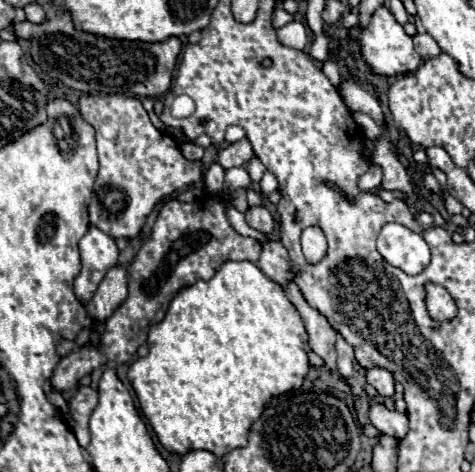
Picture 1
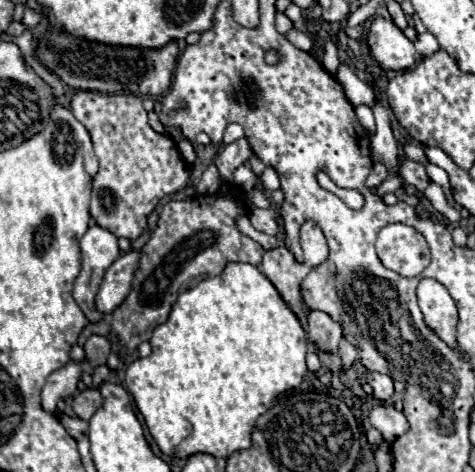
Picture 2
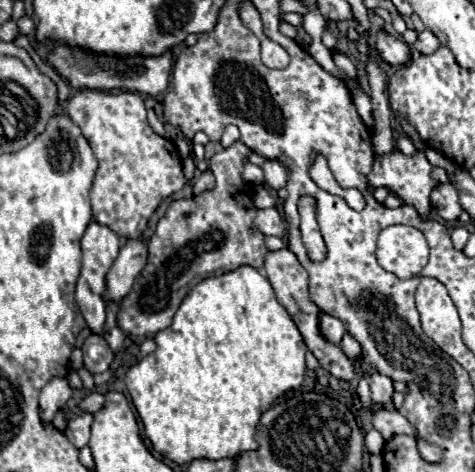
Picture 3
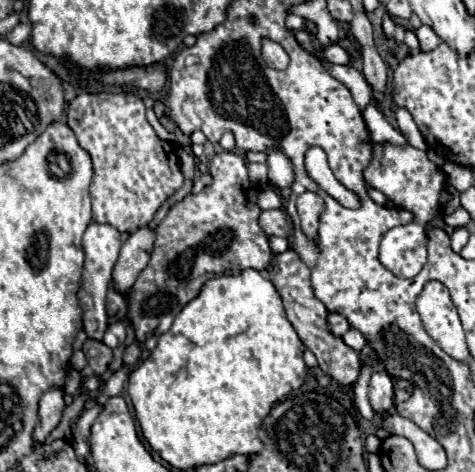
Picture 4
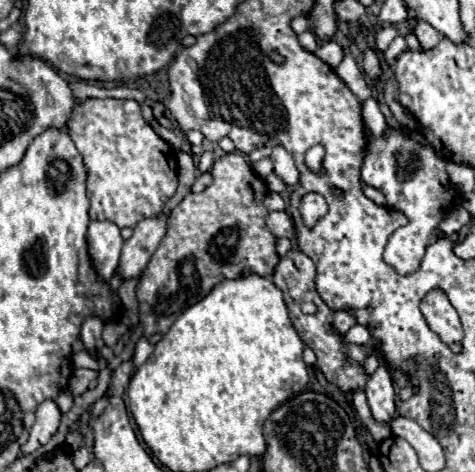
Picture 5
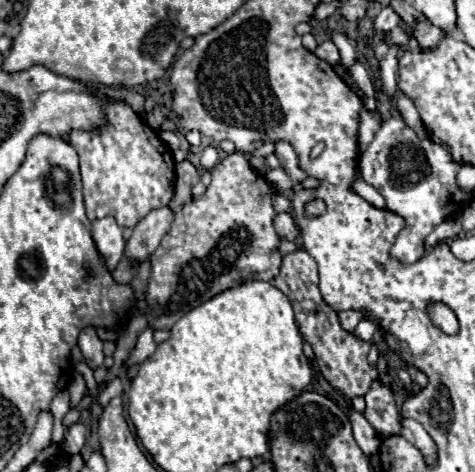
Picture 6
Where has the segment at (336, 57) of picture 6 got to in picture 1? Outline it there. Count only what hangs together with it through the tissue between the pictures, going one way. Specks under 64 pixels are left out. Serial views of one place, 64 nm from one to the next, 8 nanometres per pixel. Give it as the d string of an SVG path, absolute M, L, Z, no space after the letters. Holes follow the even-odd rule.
M346 78L342 80L340 84L340 94L344 98L344 102L348 104L348 108L352 112L366 112L370 114L378 124L384 124L384 114L382 114L382 108L376 100L374 94L370 94L364 86L360 86L356 80L352 78Z

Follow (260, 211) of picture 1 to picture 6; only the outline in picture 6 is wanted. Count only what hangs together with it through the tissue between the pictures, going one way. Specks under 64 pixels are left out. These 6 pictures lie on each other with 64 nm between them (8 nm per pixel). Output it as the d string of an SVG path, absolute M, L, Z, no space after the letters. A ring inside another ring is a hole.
M276 214L276 220L274 220L274 228L276 232L286 238L286 240L296 240L300 236L300 228L296 226L292 214Z

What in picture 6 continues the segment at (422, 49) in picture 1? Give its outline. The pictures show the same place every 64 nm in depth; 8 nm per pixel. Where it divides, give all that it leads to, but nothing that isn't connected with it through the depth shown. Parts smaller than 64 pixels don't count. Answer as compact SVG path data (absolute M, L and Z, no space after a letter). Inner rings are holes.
M420 20L420 22L414 26L412 36L418 40L418 44L420 44L422 48L434 48L434 46L438 46L438 42L444 38L444 32L442 32L438 26L434 26L432 22Z

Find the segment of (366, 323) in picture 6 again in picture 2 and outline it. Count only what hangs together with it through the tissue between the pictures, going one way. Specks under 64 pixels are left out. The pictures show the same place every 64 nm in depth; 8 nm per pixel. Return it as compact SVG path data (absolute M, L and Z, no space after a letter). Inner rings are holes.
M346 338L340 340L340 348L338 348L338 352L340 352L342 360L344 360L344 368L346 368L346 370L348 370L348 368L352 366L352 362L358 358L358 348L356 348L352 342L348 342Z

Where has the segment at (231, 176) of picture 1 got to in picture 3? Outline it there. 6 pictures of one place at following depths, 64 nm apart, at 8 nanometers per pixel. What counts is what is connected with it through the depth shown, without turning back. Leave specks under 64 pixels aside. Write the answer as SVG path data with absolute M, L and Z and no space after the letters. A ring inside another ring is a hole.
M246 162L244 164L244 180L248 180L248 184L262 186L264 184L264 170L260 166L256 166L256 164Z

